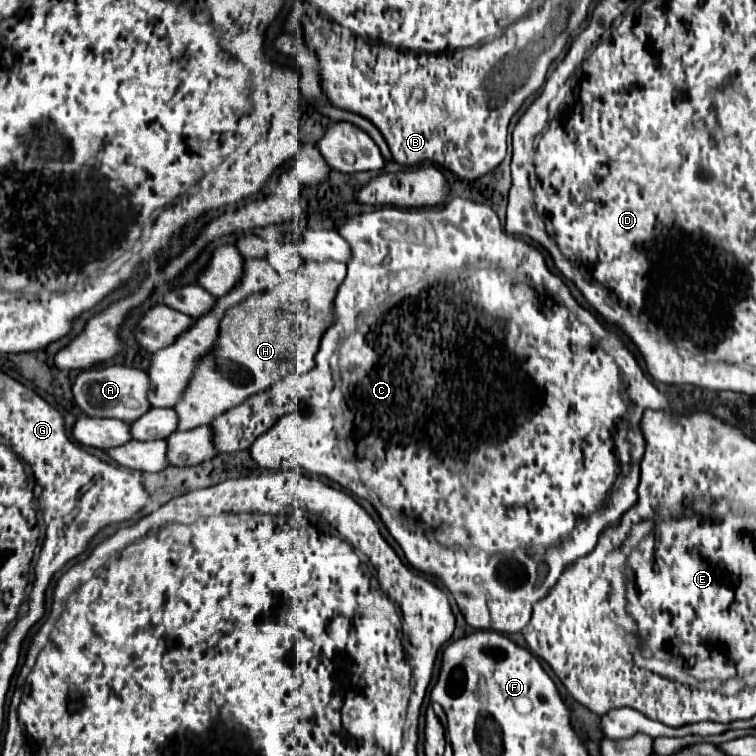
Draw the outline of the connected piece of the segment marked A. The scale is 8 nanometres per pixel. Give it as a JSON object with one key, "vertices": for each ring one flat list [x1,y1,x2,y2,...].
{"vertices":[[125,365,93,367,81,371,73,381,75,401,85,415,101,417,101,419,121,419,125,423,137,421,141,415,145,415,151,409,147,393,149,393,149,375,145,371]]}

